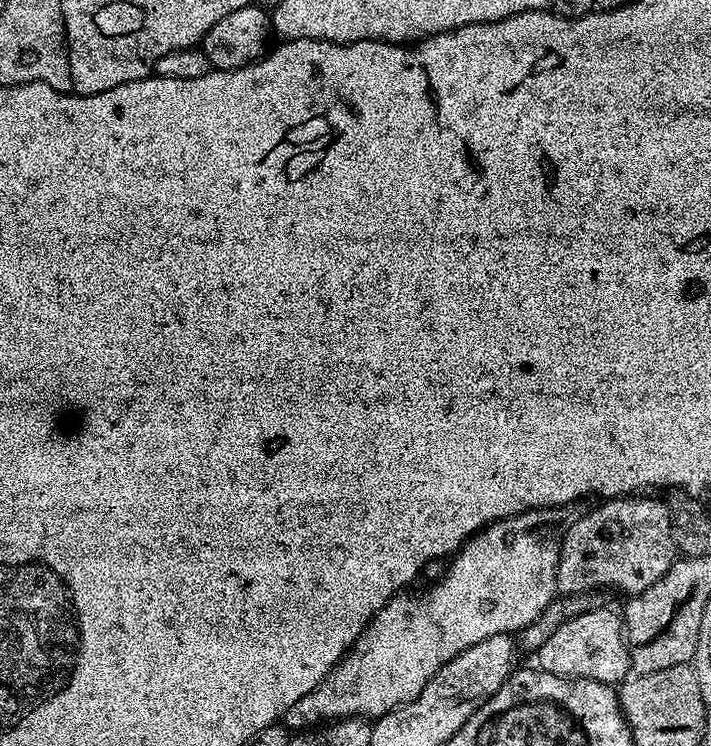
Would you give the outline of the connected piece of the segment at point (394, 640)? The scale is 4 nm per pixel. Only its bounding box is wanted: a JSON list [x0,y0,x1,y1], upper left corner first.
[283,506,577,730]

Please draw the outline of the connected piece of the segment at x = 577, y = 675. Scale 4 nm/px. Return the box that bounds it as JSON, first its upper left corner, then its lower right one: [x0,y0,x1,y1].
[534,607,630,685]

